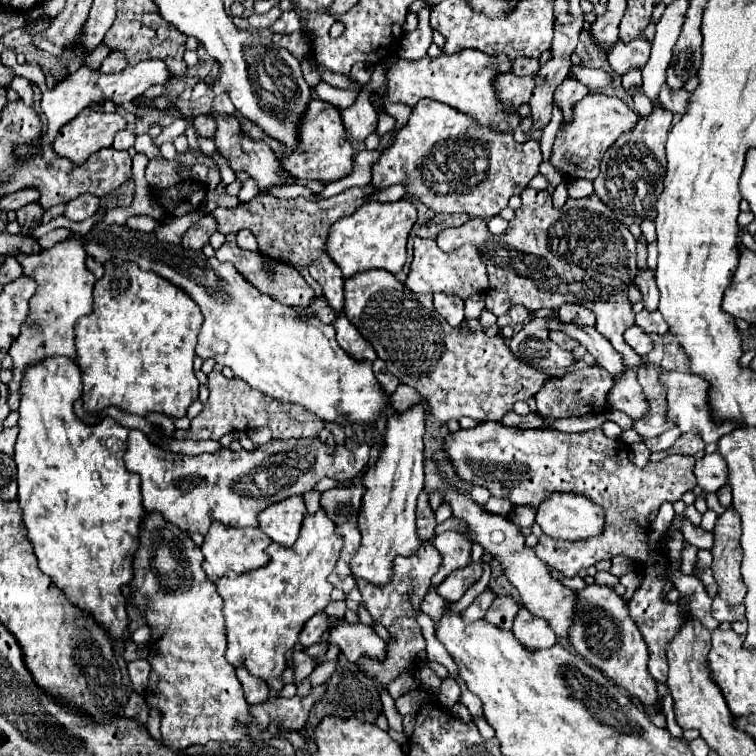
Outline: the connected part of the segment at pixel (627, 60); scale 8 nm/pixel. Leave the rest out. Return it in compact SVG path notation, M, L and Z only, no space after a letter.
M634 39L628 45L616 43L616 47L610 49L608 53L608 63L612 71L616 71L618 75L624 75L630 67L642 69L648 55L650 55L650 43L644 39Z

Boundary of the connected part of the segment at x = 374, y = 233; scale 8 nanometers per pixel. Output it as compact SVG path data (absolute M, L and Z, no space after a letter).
M370 201L362 205L354 215L336 221L330 229L326 249L334 263L342 269L344 277L350 277L368 269L384 269L388 273L400 273L406 263L406 239L414 223L418 221L416 207L402 201Z

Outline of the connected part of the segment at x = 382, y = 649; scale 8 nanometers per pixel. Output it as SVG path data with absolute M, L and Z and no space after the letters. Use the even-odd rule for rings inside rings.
M328 619L330 625L336 625L330 629L330 643L336 643L340 651L348 657L348 661L356 663L360 657L370 659L382 659L386 655L386 643L374 633L374 629L356 623L350 625L344 619Z

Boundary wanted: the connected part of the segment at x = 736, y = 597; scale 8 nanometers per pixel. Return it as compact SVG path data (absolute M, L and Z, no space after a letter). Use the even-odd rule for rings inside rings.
M728 507L716 521L714 527L714 547L712 547L712 571L720 585L718 595L730 605L744 603L746 585L740 575L742 549L740 549L740 515Z

